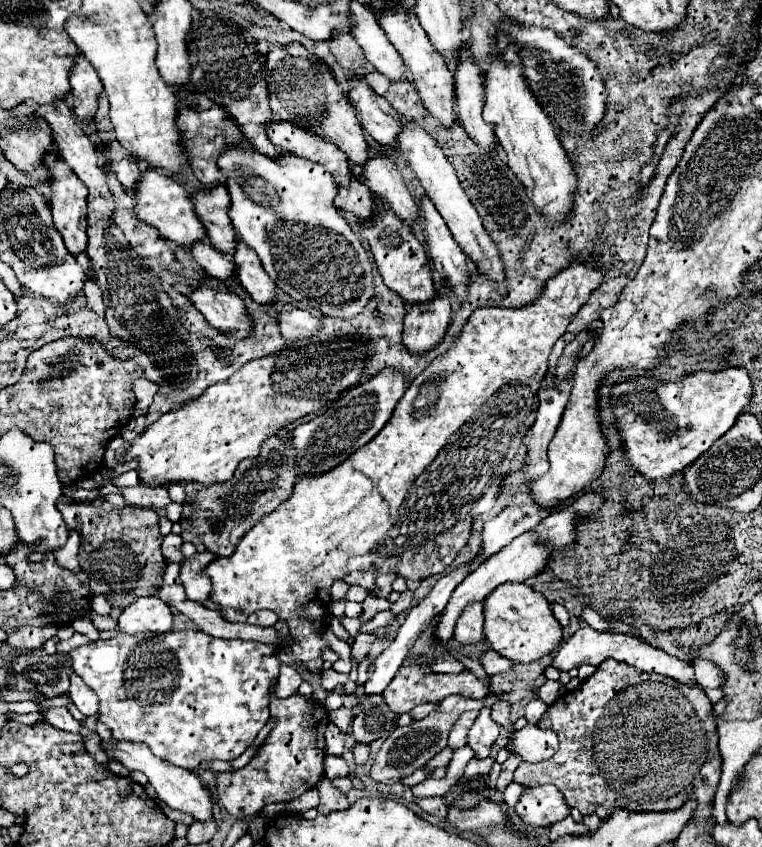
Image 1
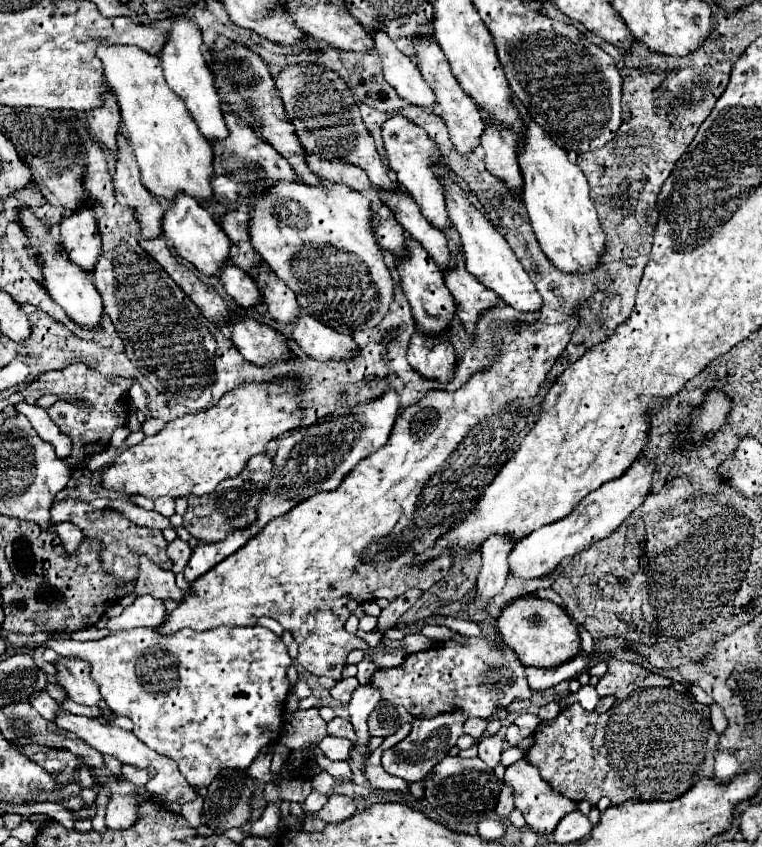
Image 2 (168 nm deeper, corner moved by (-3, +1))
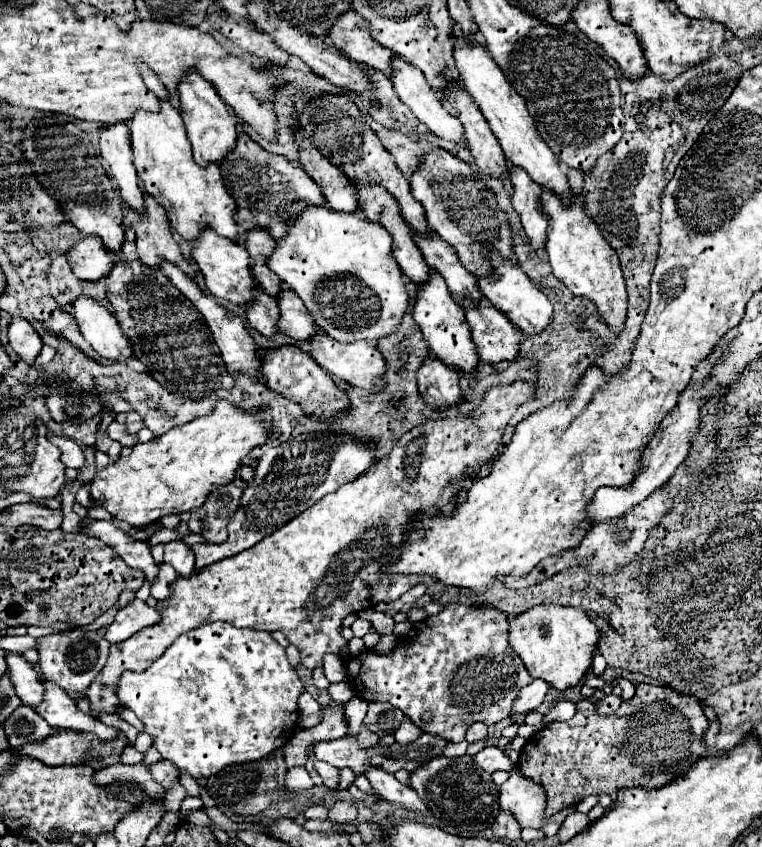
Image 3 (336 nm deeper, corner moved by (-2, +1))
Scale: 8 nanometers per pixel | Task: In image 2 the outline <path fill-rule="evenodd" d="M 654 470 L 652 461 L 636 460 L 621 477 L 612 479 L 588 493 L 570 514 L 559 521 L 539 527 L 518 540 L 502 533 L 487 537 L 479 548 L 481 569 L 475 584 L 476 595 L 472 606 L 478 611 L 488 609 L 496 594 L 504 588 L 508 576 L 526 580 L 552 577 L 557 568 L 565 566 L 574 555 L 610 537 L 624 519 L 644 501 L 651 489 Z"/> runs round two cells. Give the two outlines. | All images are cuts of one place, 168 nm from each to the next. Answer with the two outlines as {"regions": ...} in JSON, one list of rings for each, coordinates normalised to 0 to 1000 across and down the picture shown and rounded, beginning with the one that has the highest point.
{"regions":[[[[835,543],[815,562],[803,566],[765,587],[743,610],[702,625],[699,629],[676,638],[667,654],[668,681],[701,684],[724,681],[731,671],[741,668],[761,651],[801,634],[819,613],[835,602],[854,577],[856,544]]],[[[651,629],[639,634],[629,647],[631,672],[623,689],[625,702],[619,710],[619,715],[627,721],[640,719],[651,701],[661,694],[668,680],[665,658],[675,642],[675,634]]]]}

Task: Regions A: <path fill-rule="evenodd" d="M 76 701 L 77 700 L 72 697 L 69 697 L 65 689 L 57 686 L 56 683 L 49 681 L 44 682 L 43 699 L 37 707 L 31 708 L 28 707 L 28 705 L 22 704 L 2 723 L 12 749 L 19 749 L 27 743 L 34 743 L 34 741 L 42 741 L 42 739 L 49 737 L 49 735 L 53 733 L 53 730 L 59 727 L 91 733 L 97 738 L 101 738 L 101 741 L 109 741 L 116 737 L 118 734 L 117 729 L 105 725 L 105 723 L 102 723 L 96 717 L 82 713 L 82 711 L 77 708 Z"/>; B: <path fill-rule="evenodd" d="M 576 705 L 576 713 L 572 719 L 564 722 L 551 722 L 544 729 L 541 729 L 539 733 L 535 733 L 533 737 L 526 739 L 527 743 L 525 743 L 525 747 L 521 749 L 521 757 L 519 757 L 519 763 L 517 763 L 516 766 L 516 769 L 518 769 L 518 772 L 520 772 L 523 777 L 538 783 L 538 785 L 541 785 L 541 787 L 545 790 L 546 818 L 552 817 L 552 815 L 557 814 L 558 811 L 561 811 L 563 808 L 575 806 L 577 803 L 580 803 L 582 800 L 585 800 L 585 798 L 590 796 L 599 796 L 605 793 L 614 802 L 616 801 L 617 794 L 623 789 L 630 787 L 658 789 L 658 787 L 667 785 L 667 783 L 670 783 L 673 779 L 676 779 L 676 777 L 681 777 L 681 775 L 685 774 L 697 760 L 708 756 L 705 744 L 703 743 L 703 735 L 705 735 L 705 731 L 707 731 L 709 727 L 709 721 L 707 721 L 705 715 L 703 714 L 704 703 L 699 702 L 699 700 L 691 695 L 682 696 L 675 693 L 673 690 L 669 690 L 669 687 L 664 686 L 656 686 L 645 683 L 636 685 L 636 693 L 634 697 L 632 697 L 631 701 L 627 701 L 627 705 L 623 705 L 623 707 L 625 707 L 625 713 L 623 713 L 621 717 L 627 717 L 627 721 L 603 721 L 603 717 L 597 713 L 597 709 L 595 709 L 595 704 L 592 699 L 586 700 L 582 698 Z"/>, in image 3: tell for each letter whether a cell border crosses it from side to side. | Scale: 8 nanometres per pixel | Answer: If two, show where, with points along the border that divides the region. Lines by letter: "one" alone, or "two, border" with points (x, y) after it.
A: two, border (33, 710), (44, 719), (54, 729)
B: one

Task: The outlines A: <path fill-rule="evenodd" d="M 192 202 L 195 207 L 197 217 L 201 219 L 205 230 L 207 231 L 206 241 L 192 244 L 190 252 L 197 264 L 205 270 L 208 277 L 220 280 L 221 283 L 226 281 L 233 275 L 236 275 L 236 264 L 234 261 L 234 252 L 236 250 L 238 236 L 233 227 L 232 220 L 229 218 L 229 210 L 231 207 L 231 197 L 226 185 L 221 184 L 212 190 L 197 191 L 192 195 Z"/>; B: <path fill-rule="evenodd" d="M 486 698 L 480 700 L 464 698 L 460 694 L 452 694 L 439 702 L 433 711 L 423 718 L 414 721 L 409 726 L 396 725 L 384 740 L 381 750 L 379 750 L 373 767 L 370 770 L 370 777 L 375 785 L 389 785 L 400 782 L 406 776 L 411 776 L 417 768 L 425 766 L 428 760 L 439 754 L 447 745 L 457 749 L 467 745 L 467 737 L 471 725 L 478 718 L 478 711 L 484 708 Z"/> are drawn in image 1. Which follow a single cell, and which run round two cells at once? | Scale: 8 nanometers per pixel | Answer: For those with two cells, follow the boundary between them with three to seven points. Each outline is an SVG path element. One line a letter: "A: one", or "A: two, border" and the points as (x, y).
A: two, border (206, 240), (216, 249), (233, 254)
B: two, border (476, 712), (463, 712), (456, 719), (448, 734), (448, 744)

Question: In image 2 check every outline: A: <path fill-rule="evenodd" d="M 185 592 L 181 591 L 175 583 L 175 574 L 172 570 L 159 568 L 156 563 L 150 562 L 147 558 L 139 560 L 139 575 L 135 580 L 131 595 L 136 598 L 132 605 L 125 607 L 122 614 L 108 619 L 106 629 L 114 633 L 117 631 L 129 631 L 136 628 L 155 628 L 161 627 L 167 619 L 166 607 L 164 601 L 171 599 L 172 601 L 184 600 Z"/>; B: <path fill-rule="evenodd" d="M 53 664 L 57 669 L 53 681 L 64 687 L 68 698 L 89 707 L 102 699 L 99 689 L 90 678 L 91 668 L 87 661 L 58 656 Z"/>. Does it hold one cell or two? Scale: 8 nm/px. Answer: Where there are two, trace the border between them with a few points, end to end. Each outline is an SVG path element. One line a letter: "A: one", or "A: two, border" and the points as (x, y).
A: two, border (136, 598), (147, 593), (163, 601)
B: one

